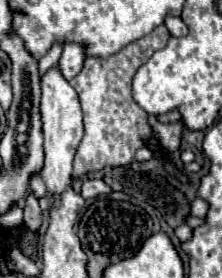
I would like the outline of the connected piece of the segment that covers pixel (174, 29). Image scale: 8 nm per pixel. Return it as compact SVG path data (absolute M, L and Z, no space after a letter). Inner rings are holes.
M168 16L168 18L164 20L164 24L166 24L170 36L186 36L186 34L188 34L186 24L184 24L182 18L178 18L178 16Z

